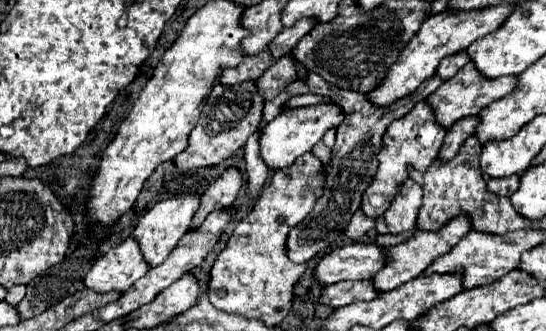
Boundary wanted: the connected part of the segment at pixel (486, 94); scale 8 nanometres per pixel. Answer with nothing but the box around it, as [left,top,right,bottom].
[425,62,517,130]

